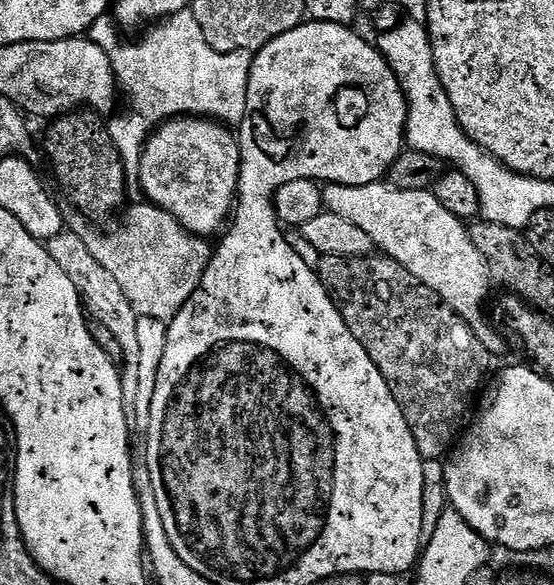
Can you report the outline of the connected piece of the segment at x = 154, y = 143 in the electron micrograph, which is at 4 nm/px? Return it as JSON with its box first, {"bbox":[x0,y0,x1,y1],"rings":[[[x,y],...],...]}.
{"bbox":[143,117,240,236],"rings":[[[202,117],[169,119],[151,134],[143,150],[143,194],[192,235],[218,236],[237,203],[240,165],[239,141],[230,126]]]}

